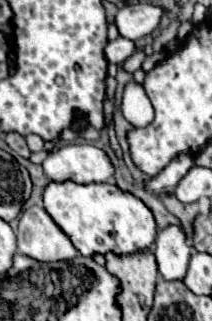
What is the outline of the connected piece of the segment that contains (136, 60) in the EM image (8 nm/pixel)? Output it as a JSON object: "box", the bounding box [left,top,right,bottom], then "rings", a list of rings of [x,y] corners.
{"box":[123,50,146,74],"rings":[[[143,50],[137,51],[134,55],[123,62],[124,70],[133,74],[135,71],[141,68],[145,58],[146,55]]]}

